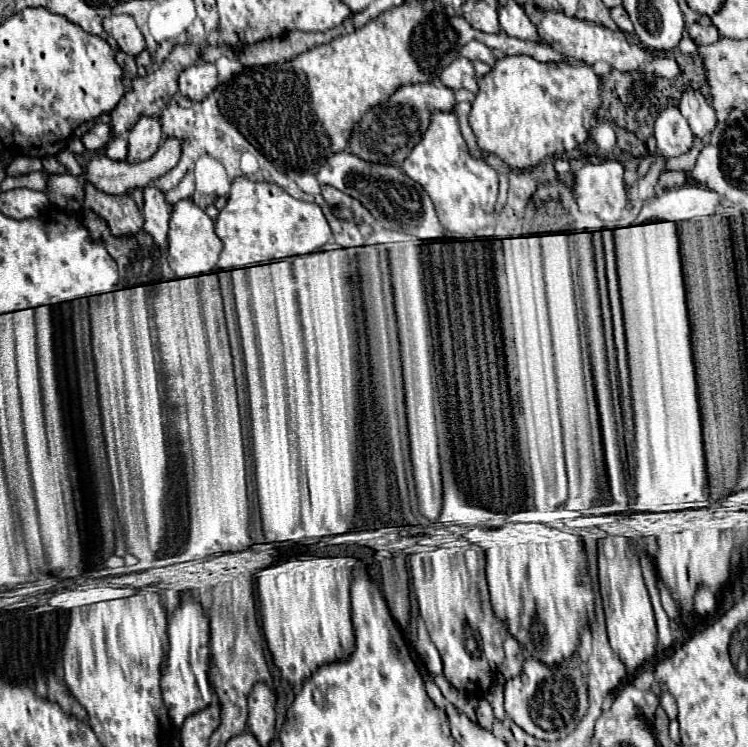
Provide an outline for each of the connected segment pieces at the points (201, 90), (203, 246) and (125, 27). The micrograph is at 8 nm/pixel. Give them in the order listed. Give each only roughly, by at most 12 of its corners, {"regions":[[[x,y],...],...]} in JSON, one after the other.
{"regions":[[[212,63],[192,65],[178,79],[180,93],[202,101],[218,85]],[[194,201],[172,207],[168,263],[176,277],[212,273],[214,221]],[[130,15],[104,19],[104,29],[118,47],[136,57],[146,49]]]}

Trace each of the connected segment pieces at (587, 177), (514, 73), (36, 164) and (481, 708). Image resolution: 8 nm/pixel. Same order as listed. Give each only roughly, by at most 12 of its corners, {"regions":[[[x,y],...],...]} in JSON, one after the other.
{"regions":[[[584,165],[574,177],[582,213],[618,221],[626,209],[624,167]],[[500,59],[470,127],[510,169],[588,139],[590,65]],[[18,155],[8,165],[8,175],[18,177],[40,171],[38,157]],[[486,699],[476,705],[476,719],[484,729],[494,723],[492,705]]]}

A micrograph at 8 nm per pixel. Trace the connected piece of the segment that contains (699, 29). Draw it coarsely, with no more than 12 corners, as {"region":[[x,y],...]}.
{"region":[[690,25],[690,37],[698,45],[720,39],[718,29],[710,25]]}

